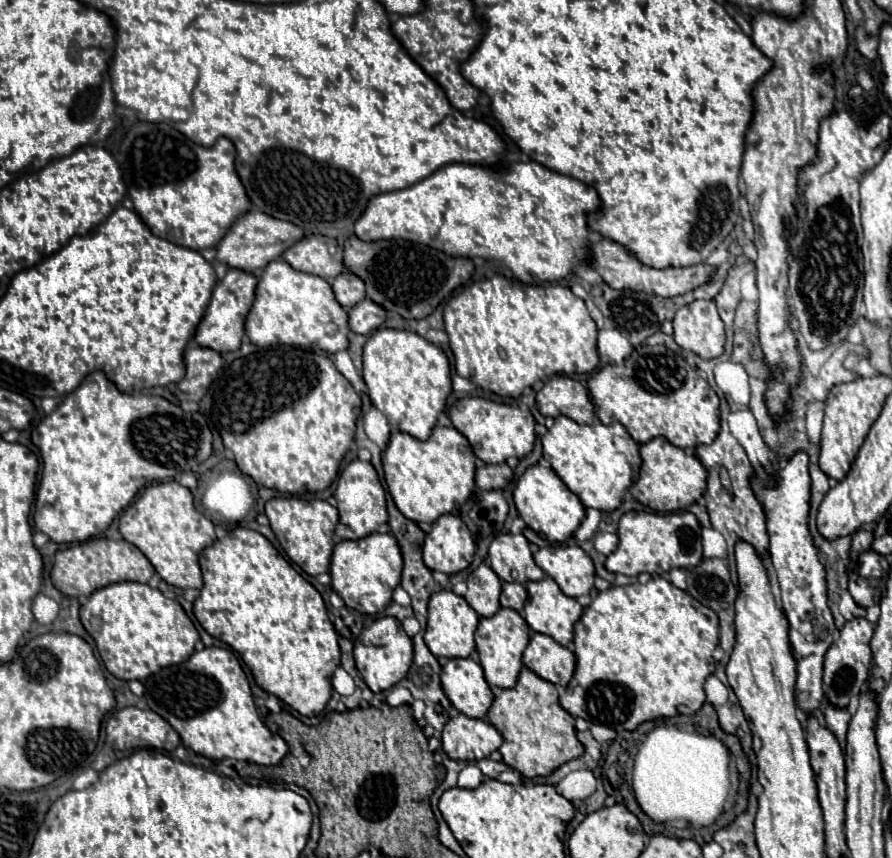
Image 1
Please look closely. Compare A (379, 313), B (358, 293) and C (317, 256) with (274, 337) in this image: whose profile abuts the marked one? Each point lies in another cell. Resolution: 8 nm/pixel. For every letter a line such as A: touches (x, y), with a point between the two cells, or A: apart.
A: touches (348, 320)
B: touches (335, 296)
C: touches (301, 270)

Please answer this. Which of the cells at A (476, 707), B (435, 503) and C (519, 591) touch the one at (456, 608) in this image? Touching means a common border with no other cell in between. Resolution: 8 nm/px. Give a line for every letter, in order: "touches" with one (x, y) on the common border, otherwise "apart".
A: touches (461, 657)
B: apart
C: apart

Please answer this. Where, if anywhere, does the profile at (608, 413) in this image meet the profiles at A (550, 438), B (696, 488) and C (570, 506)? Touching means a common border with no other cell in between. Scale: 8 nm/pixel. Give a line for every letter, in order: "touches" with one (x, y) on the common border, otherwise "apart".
A: touches (624, 427)
B: touches (667, 440)
C: apart

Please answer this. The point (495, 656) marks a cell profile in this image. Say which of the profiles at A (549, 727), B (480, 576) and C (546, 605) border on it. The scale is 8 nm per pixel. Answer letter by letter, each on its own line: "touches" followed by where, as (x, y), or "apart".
A: touches (517, 680)
B: touches (490, 616)
C: touches (527, 622)

